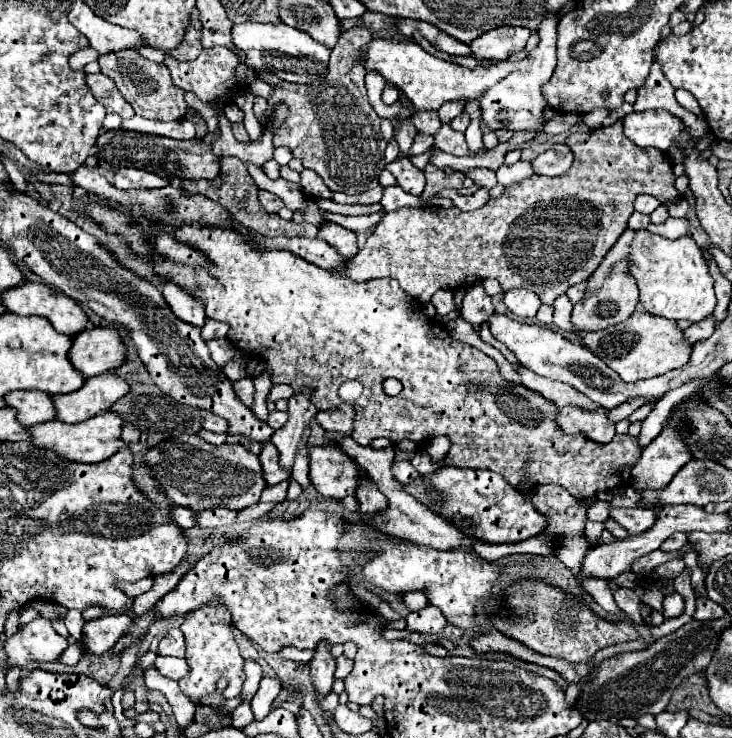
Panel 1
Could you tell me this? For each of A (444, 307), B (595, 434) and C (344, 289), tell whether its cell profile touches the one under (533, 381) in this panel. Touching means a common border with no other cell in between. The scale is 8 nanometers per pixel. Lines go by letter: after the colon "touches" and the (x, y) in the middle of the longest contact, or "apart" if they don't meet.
A: apart
B: touches (580, 407)
C: touches (540, 395)

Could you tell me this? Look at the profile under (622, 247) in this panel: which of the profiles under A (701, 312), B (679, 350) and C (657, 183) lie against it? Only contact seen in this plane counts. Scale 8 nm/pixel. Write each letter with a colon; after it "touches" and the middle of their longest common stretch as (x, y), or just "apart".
A: touches (629, 270)
B: touches (594, 330)
C: touches (606, 253)

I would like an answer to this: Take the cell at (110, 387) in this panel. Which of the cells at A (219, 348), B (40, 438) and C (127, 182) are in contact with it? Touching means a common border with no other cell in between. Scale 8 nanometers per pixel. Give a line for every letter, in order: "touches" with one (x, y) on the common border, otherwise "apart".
A: apart
B: touches (83, 420)
C: apart

